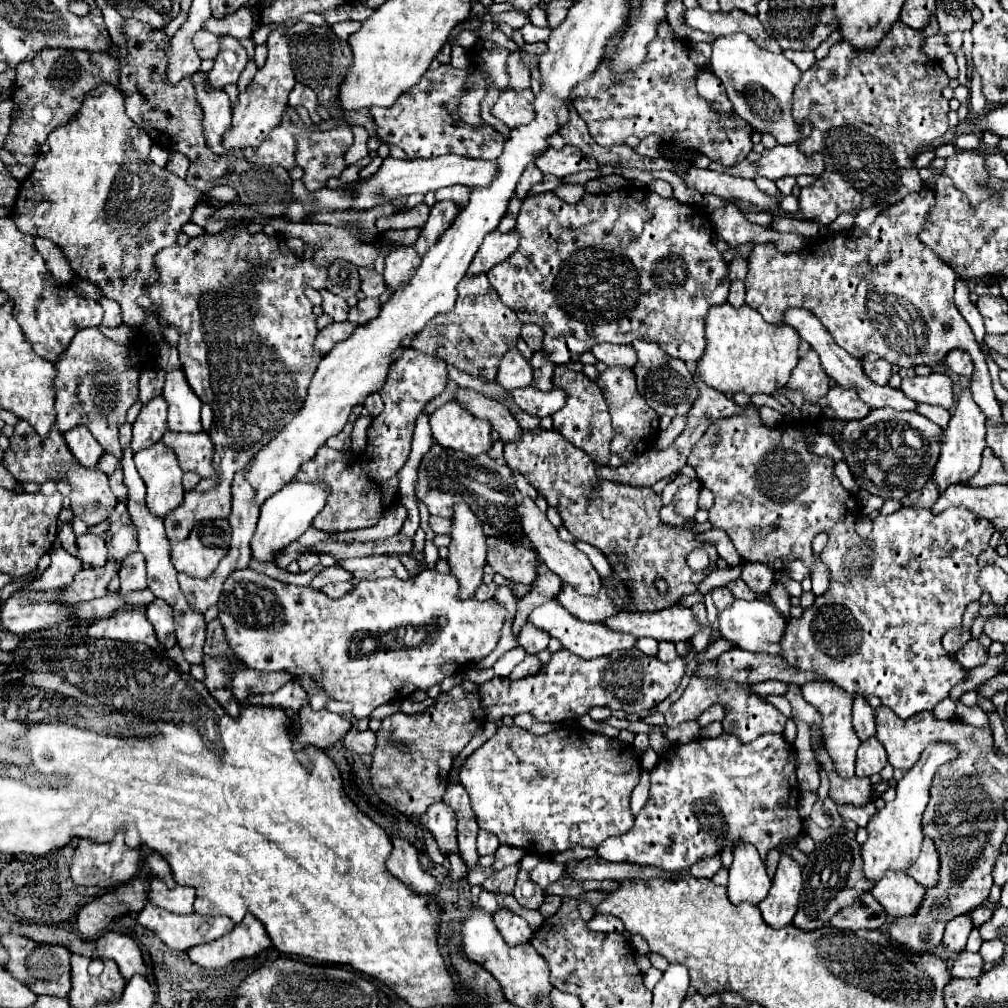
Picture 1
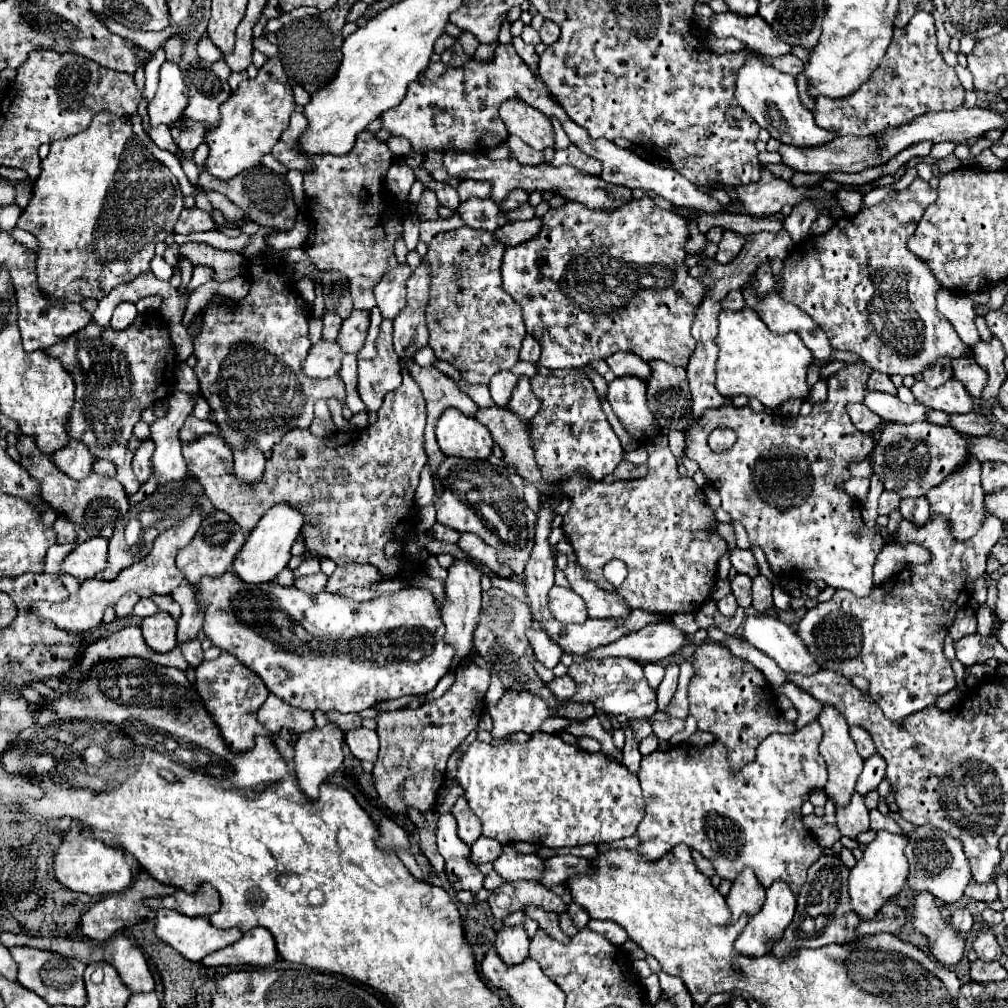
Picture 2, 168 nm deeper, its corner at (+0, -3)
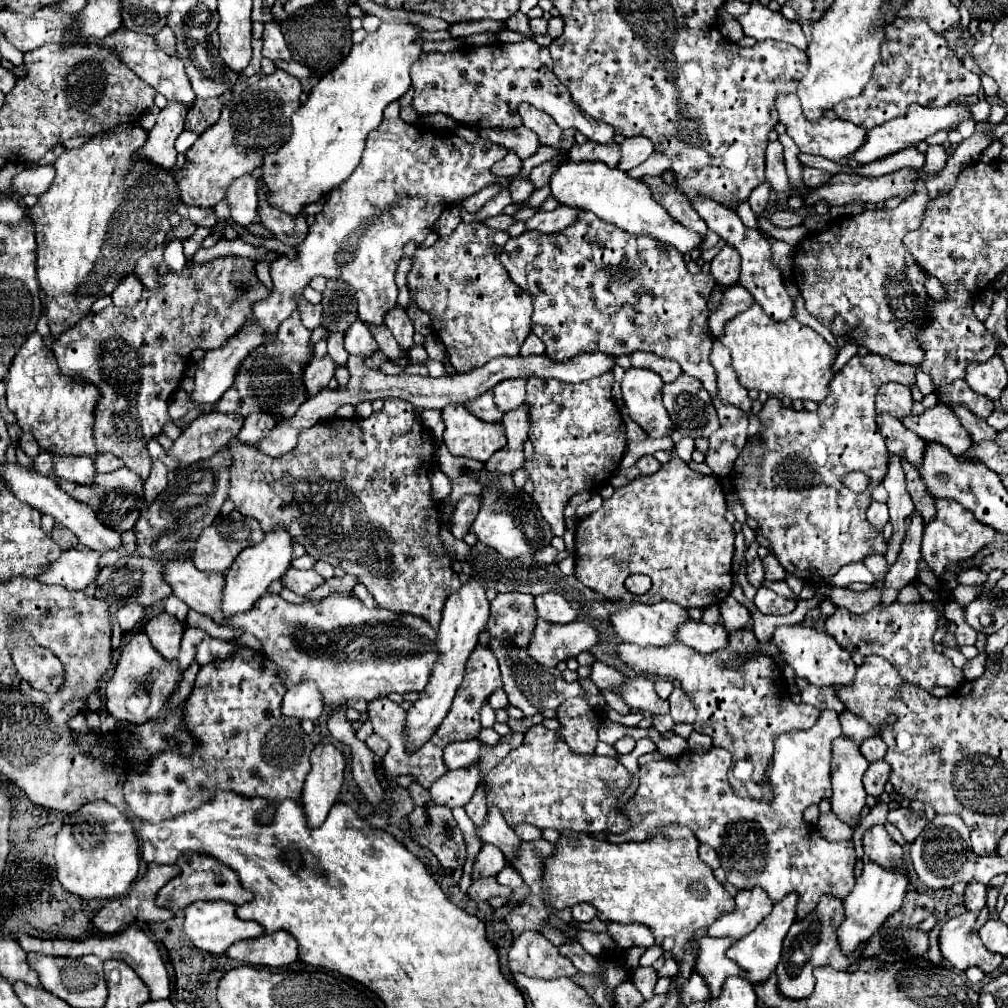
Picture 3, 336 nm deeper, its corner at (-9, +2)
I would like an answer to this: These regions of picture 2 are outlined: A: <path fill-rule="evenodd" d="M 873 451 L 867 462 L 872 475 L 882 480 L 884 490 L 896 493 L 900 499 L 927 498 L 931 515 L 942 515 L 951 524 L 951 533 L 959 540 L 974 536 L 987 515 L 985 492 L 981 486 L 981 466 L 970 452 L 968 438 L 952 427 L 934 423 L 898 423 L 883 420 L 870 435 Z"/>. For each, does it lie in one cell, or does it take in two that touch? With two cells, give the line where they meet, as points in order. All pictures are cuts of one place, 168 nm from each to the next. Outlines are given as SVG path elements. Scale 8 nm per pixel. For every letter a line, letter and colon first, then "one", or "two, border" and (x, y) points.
A: two, border (970, 452), (958, 467), (937, 483), (925, 496)

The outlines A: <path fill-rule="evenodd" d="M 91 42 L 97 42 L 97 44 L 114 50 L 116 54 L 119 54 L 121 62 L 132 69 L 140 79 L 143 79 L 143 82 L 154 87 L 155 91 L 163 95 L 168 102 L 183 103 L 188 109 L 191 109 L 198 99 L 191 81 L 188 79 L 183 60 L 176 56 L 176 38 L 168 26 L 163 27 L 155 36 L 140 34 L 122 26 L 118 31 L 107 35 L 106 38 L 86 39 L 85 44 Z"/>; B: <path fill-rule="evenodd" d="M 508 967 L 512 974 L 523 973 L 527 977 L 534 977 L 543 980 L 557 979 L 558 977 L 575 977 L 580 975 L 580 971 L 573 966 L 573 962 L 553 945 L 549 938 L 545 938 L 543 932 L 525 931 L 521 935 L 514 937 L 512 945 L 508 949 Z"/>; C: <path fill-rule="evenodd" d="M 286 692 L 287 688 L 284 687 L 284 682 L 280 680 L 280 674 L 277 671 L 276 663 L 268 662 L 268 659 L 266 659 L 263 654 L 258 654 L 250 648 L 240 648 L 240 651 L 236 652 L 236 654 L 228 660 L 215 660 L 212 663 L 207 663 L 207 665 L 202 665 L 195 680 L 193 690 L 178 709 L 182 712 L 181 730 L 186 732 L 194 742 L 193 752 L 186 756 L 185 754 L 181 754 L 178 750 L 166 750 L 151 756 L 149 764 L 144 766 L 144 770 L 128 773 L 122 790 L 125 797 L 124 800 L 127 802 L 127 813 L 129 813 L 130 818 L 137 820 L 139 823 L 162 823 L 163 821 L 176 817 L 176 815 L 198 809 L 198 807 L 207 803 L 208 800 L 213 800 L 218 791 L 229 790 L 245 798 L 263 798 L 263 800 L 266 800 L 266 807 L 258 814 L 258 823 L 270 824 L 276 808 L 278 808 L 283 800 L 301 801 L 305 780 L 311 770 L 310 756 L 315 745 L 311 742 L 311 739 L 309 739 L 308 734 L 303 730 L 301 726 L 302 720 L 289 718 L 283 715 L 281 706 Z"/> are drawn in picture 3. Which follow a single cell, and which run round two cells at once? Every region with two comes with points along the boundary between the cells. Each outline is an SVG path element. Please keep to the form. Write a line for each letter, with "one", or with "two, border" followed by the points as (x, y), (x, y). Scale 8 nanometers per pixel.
A: two, border (154, 36), (154, 42), (160, 50), (171, 55), (175, 54)
B: one
C: one

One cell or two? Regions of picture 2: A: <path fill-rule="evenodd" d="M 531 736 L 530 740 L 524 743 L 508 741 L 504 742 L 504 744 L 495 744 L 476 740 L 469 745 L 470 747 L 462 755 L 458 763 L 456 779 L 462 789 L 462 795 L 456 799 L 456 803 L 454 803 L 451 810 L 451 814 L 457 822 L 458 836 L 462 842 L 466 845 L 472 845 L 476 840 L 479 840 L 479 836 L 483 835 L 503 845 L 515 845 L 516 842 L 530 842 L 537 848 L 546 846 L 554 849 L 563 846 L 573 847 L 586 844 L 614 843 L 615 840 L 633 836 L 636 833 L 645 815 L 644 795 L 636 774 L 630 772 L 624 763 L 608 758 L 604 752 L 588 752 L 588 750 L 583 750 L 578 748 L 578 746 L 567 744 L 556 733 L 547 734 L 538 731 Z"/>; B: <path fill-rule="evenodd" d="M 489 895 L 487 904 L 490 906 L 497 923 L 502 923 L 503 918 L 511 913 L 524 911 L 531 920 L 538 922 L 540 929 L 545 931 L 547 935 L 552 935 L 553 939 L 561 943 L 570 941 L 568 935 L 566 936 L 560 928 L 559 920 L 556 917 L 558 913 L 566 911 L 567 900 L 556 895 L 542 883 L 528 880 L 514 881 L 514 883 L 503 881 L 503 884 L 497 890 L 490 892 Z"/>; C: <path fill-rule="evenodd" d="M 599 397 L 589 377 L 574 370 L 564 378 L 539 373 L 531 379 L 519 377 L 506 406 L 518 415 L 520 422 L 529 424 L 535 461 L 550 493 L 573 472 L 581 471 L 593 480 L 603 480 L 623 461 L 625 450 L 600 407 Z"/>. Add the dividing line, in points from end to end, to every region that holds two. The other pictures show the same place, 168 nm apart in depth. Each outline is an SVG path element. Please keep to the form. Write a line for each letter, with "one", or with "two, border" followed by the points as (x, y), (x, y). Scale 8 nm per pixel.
A: two, border (462, 794), (470, 810), (479, 819), (481, 834)
B: two, border (524, 910), (529, 904), (532, 904), (551, 910), (556, 914)
C: two, border (531, 379), (530, 389), (540, 401), (540, 405), (529, 423)

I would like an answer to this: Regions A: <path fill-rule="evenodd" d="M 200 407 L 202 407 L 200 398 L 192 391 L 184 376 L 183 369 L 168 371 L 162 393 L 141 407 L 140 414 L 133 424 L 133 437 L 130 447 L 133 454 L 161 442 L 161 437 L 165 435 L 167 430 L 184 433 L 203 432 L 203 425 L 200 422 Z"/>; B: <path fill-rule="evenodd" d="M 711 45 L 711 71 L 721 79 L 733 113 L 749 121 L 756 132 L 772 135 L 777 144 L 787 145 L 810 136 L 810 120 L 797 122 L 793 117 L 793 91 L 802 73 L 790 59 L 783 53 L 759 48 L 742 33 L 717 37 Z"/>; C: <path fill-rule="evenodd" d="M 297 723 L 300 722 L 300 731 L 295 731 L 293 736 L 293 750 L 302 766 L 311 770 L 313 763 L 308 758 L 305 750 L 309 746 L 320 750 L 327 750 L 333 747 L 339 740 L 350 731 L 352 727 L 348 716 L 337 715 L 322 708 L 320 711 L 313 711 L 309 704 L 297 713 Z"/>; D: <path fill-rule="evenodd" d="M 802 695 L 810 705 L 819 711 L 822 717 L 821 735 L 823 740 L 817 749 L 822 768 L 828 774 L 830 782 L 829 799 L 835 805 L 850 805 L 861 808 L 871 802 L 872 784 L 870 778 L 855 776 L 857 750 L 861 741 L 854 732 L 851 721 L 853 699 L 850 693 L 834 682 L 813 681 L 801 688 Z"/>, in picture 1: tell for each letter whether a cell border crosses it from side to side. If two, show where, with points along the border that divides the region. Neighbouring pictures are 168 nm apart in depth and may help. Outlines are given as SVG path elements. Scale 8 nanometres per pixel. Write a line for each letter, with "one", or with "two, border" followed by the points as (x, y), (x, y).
A: two, border (161, 393), (167, 405), (167, 429)
B: one
C: one
D: two, border (822, 743), (831, 760), (834, 771), (842, 777), (855, 776)

